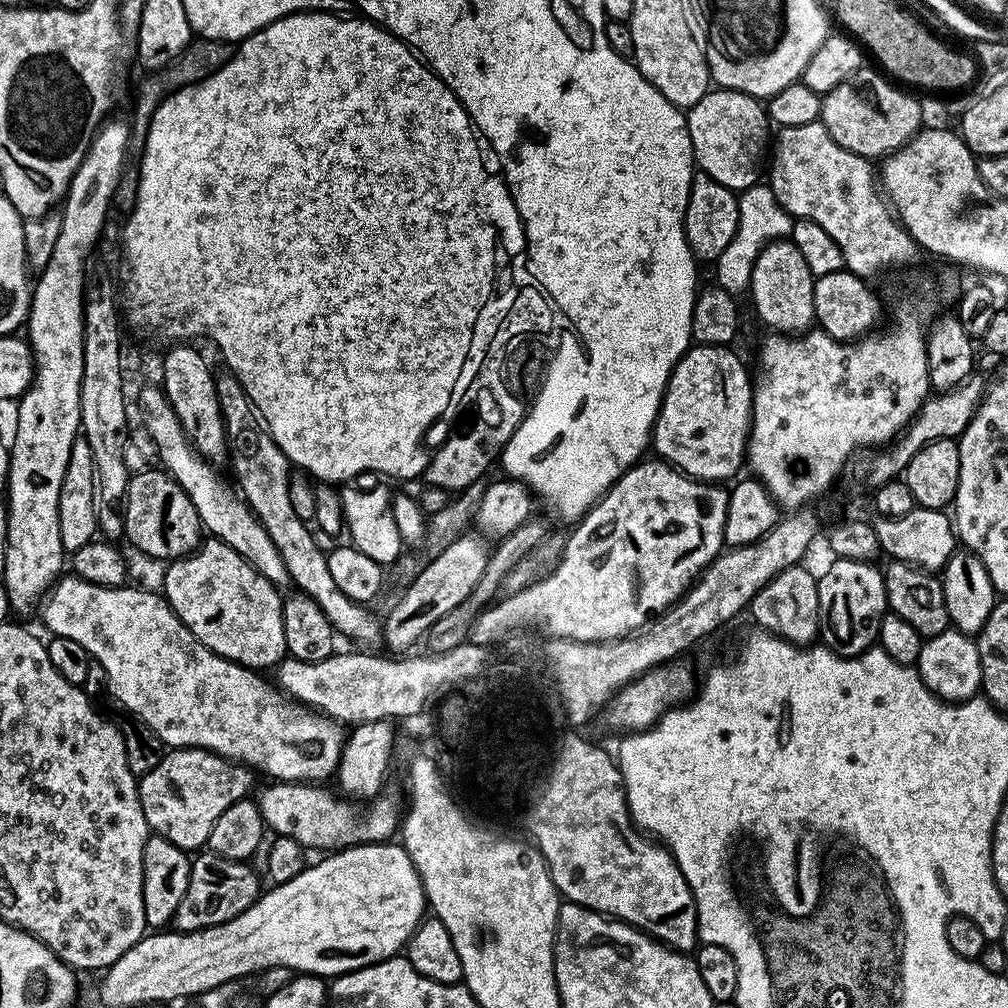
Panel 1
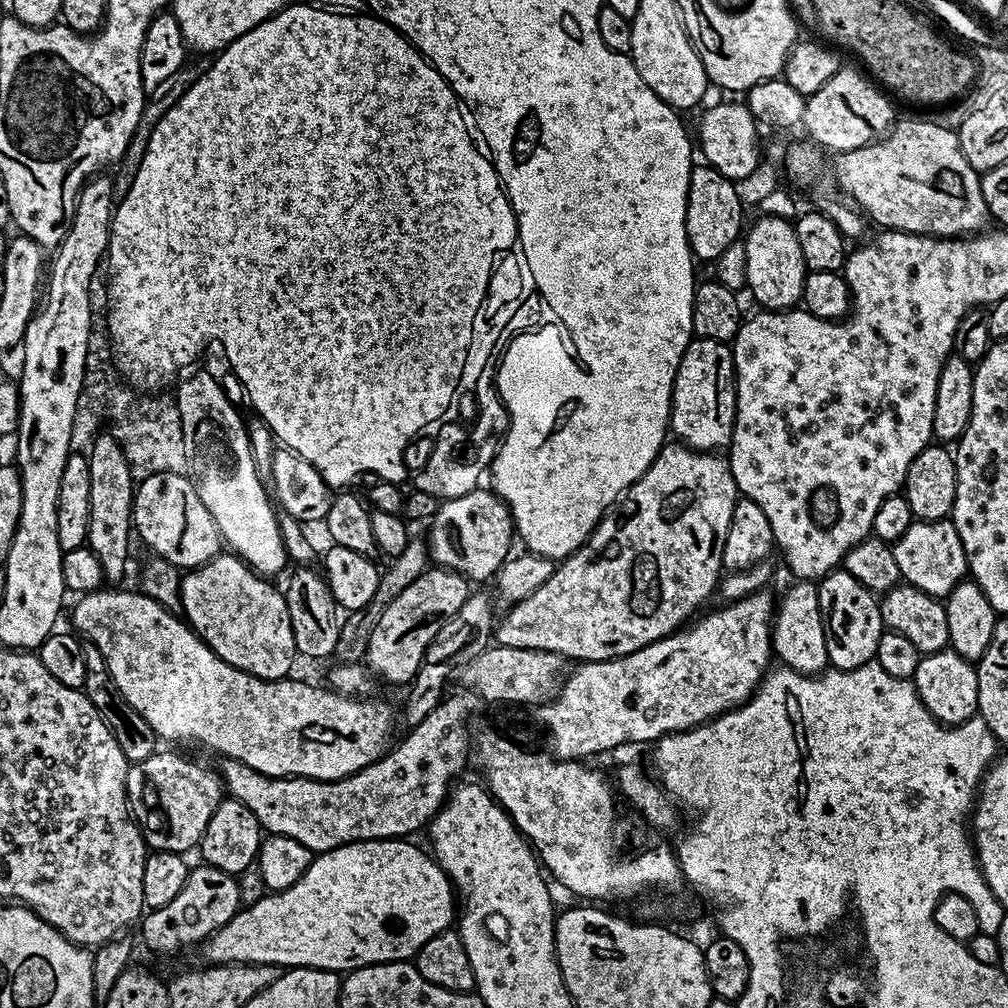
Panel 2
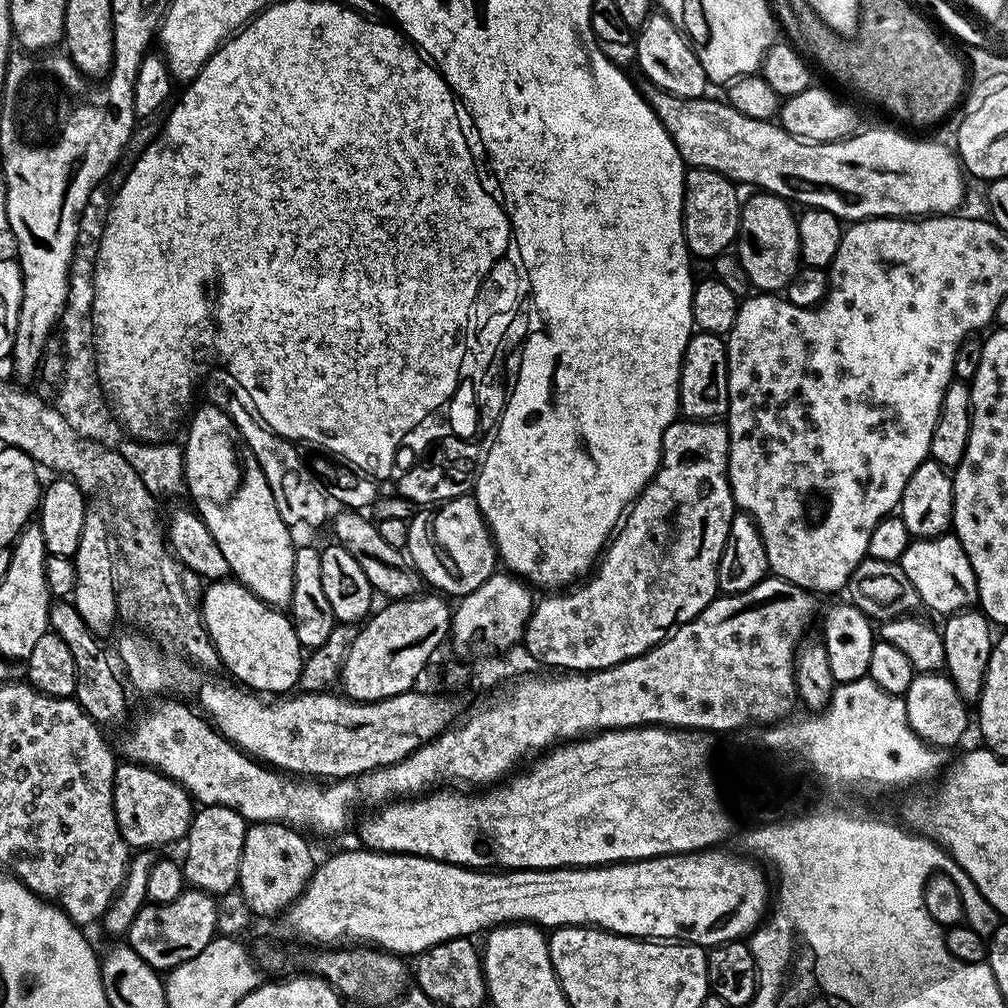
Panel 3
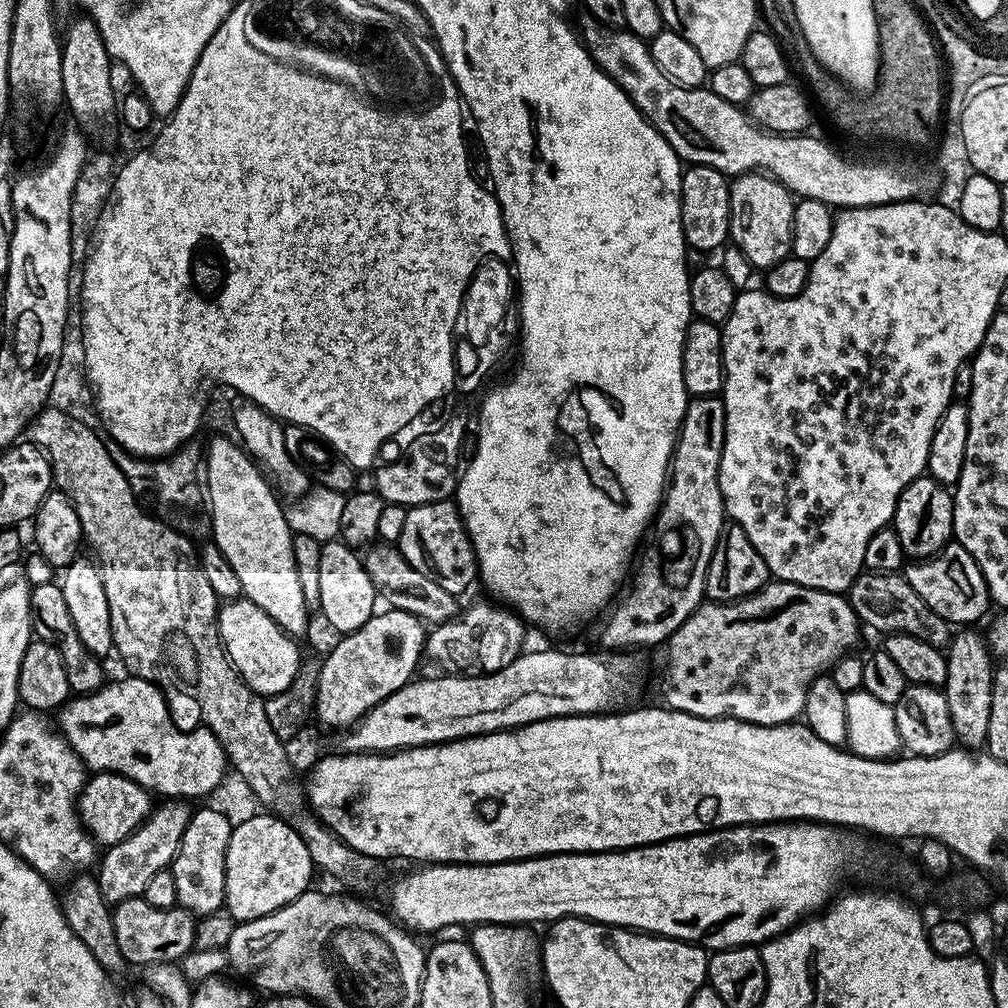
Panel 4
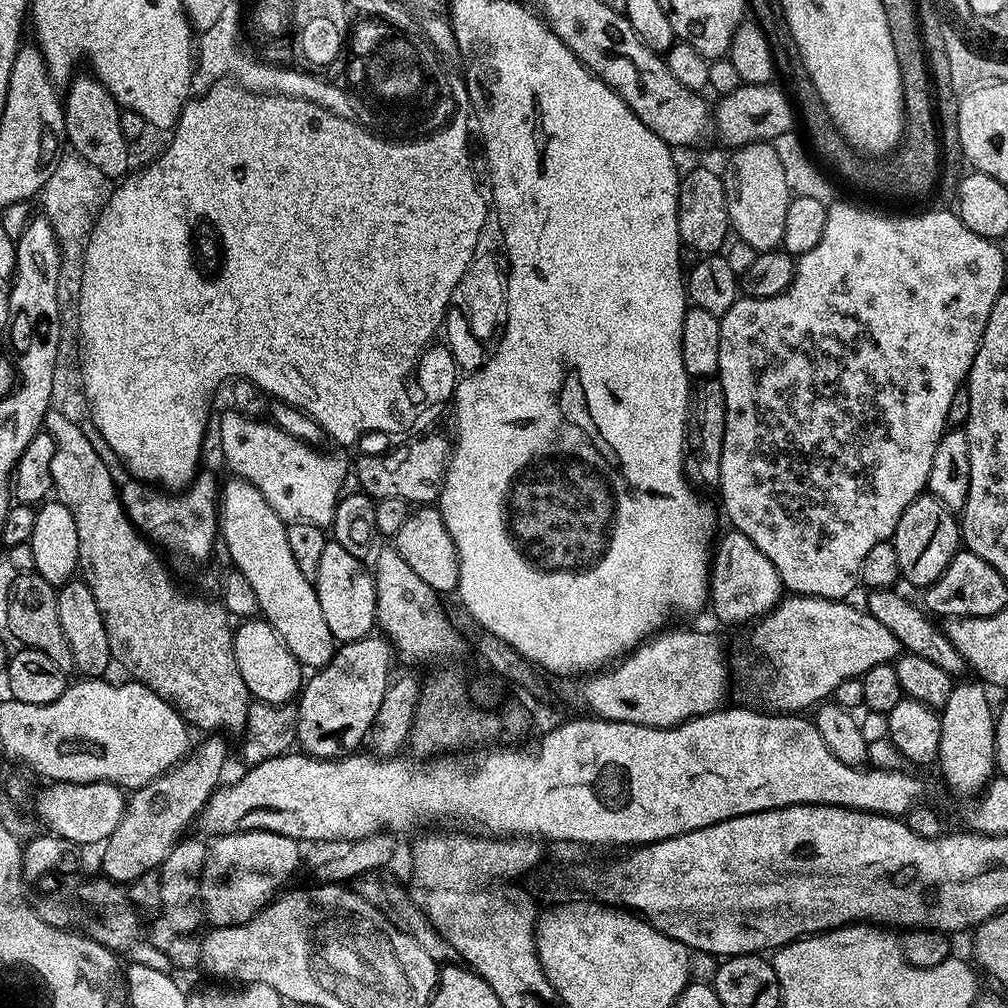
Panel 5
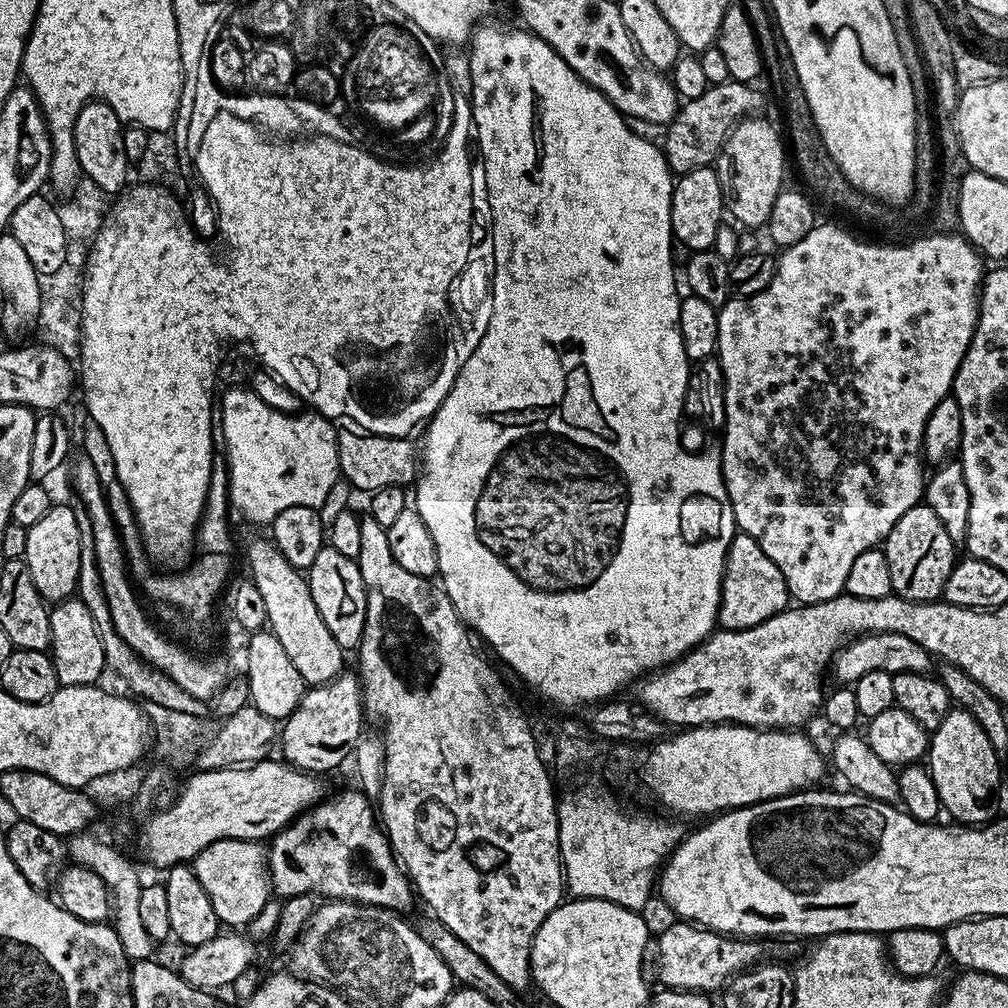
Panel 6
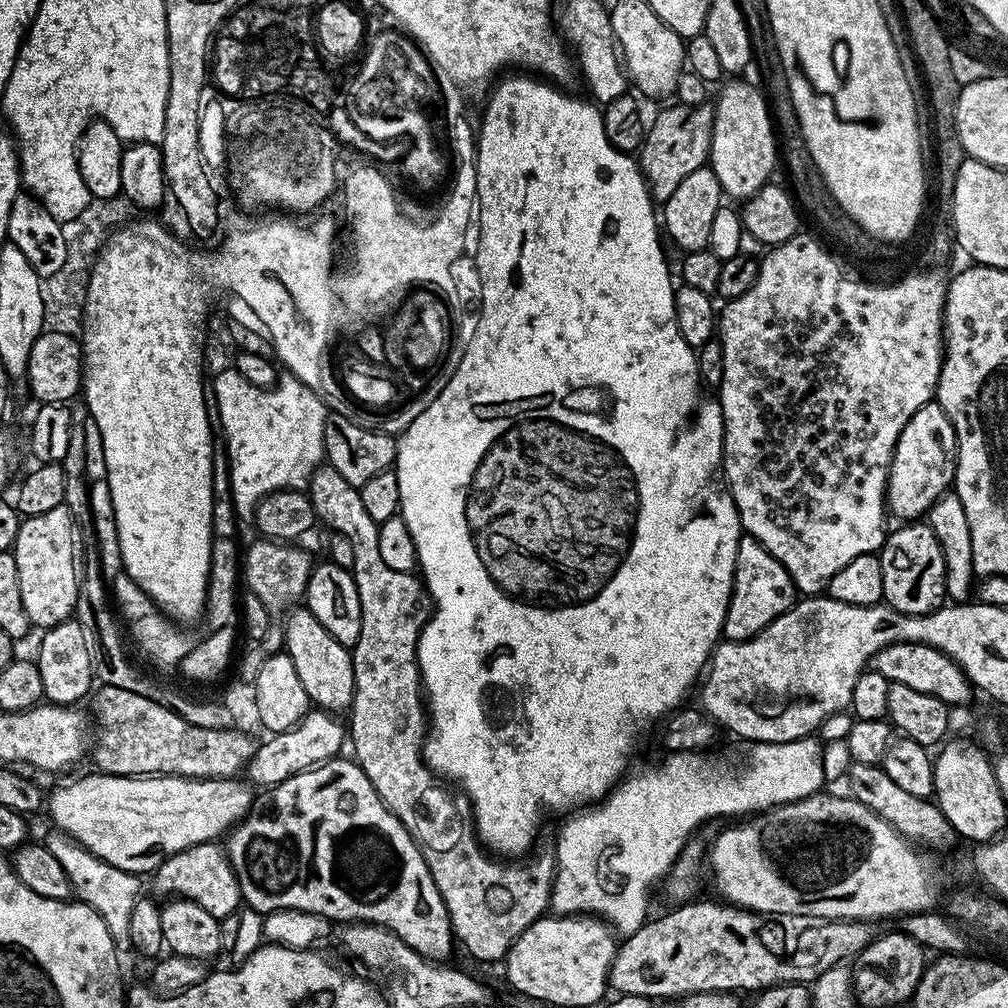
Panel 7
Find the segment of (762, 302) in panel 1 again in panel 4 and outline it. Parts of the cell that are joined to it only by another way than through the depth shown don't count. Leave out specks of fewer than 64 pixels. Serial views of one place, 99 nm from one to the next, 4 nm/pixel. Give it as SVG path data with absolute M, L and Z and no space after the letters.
M757 171L746 172L729 183L731 243L751 262L753 269L767 270L792 255L792 227L794 226L793 193L783 188L774 177Z

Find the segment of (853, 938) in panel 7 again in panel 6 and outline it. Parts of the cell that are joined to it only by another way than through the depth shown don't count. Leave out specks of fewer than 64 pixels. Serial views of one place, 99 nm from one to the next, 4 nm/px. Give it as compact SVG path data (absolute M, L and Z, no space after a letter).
M691 922L675 923L654 940L656 976L664 988L678 988L682 992L719 991L737 973L753 967L763 957L761 943L755 939L725 936Z

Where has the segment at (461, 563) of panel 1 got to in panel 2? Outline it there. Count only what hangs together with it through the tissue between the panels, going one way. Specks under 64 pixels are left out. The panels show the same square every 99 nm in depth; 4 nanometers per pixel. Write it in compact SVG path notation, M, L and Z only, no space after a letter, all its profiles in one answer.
M429 567L386 606L378 624L374 626L363 657L369 673L376 678L381 676L388 684L404 686L412 682L424 662L434 634L438 634L444 621L454 618L454 614L462 610L469 595L470 584L464 577L449 568Z

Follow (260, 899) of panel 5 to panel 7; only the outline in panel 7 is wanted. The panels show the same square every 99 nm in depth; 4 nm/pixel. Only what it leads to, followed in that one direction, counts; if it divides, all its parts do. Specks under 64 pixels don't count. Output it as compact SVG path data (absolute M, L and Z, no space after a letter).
M209 842L190 846L173 856L167 856L154 873L156 888L160 892L172 892L177 897L193 900L202 906L202 910L210 910L217 918L235 913L241 907L242 897L238 878L228 861L228 853L219 843Z

